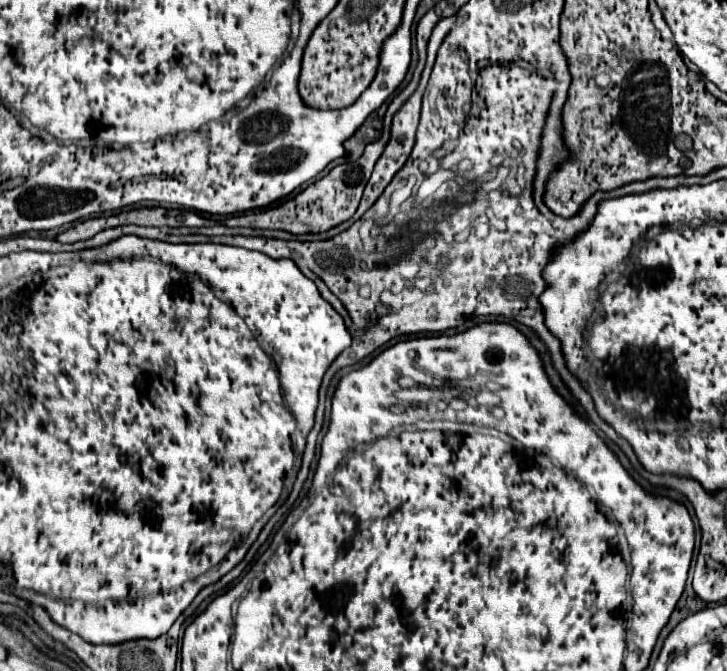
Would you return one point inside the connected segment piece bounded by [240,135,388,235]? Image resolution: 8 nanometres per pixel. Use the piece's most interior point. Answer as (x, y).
(333, 199)

